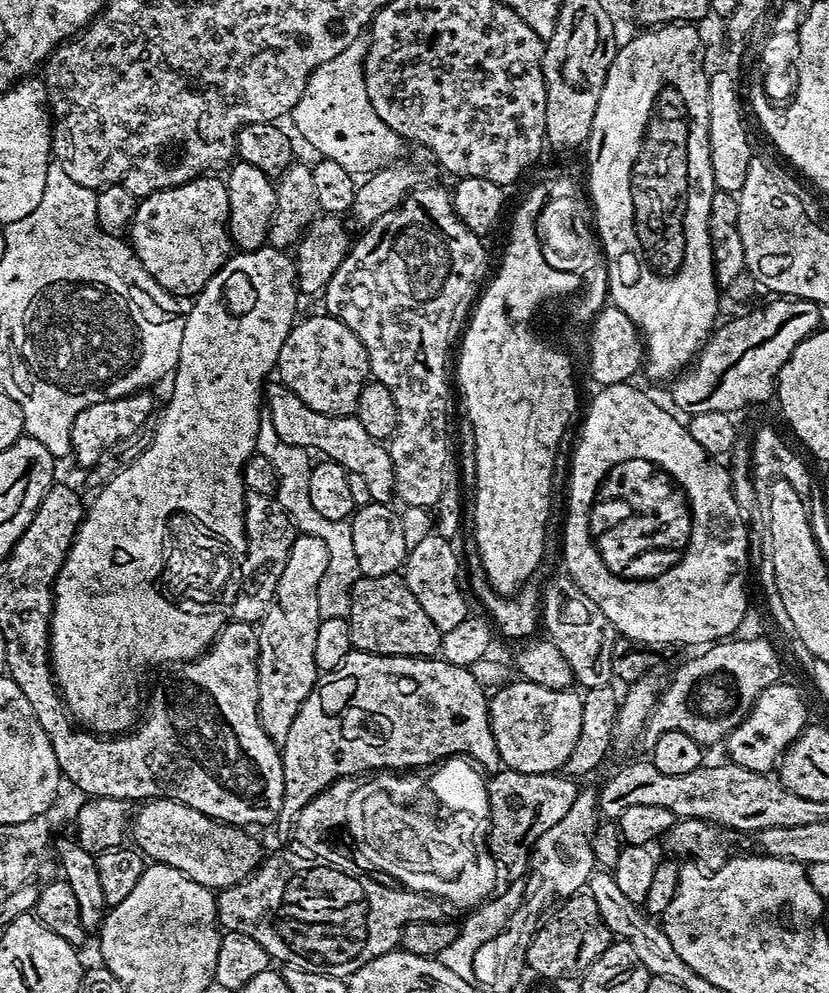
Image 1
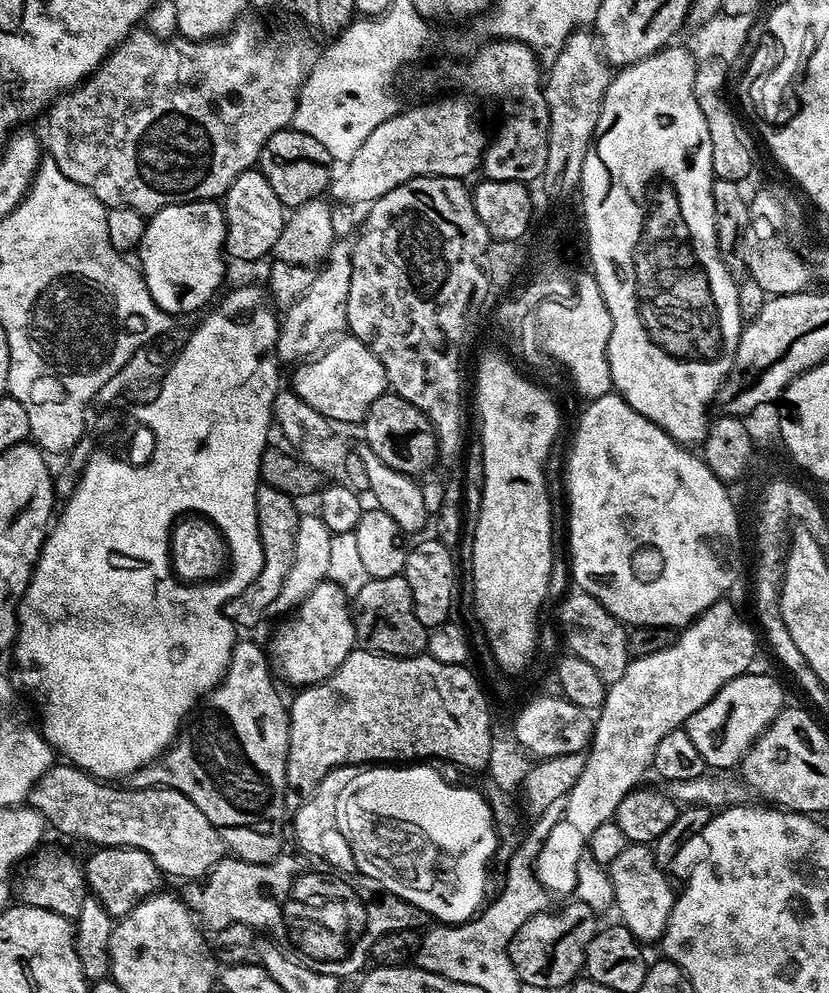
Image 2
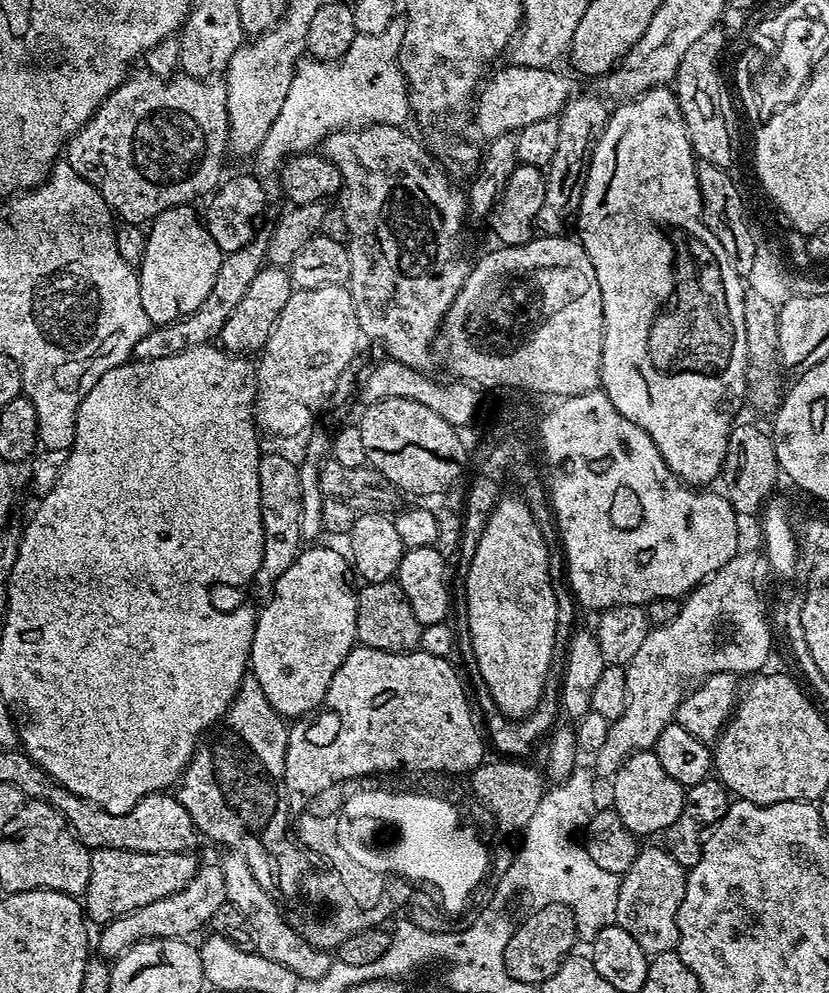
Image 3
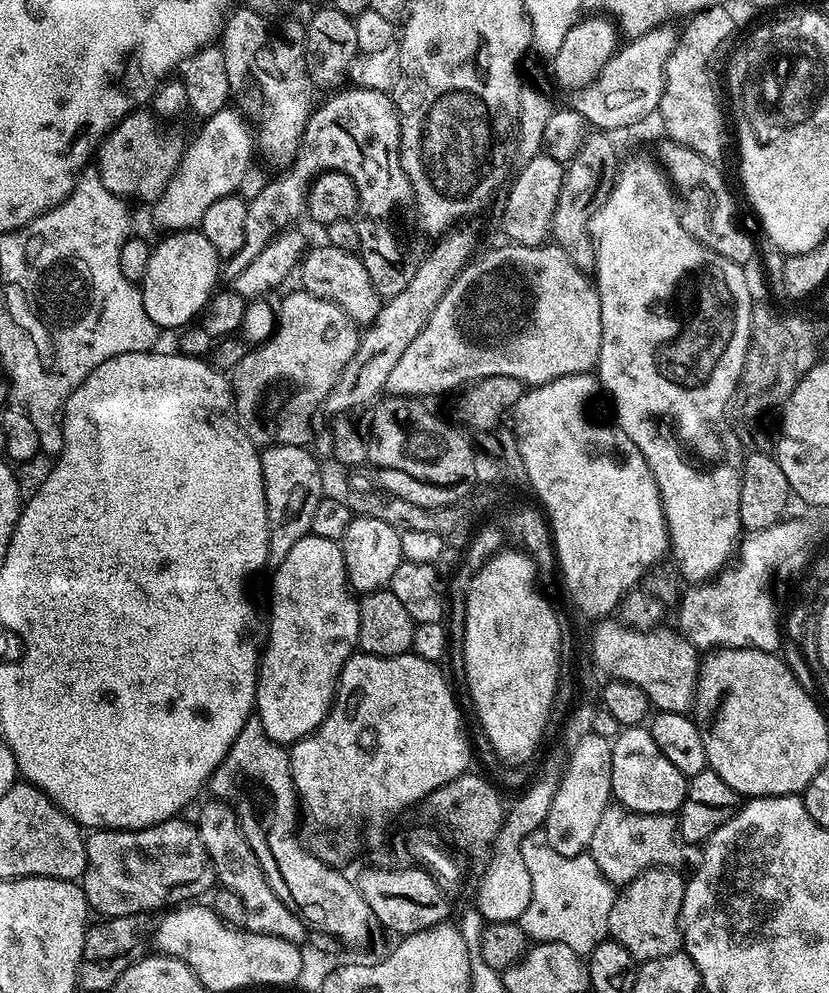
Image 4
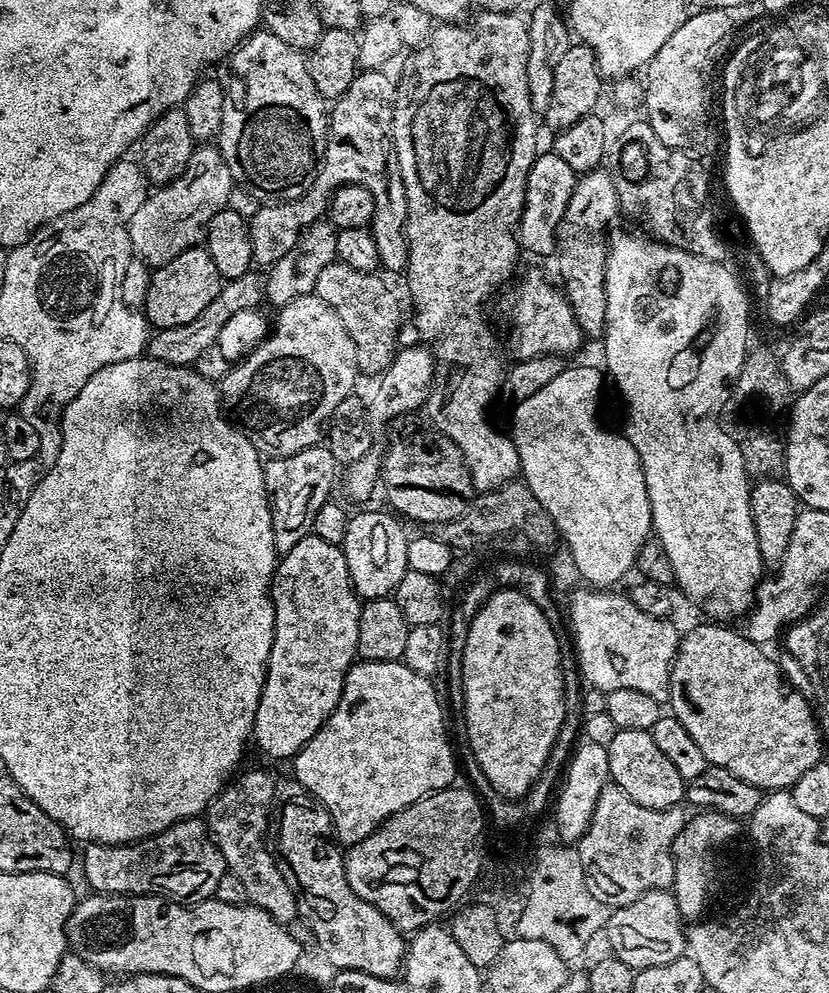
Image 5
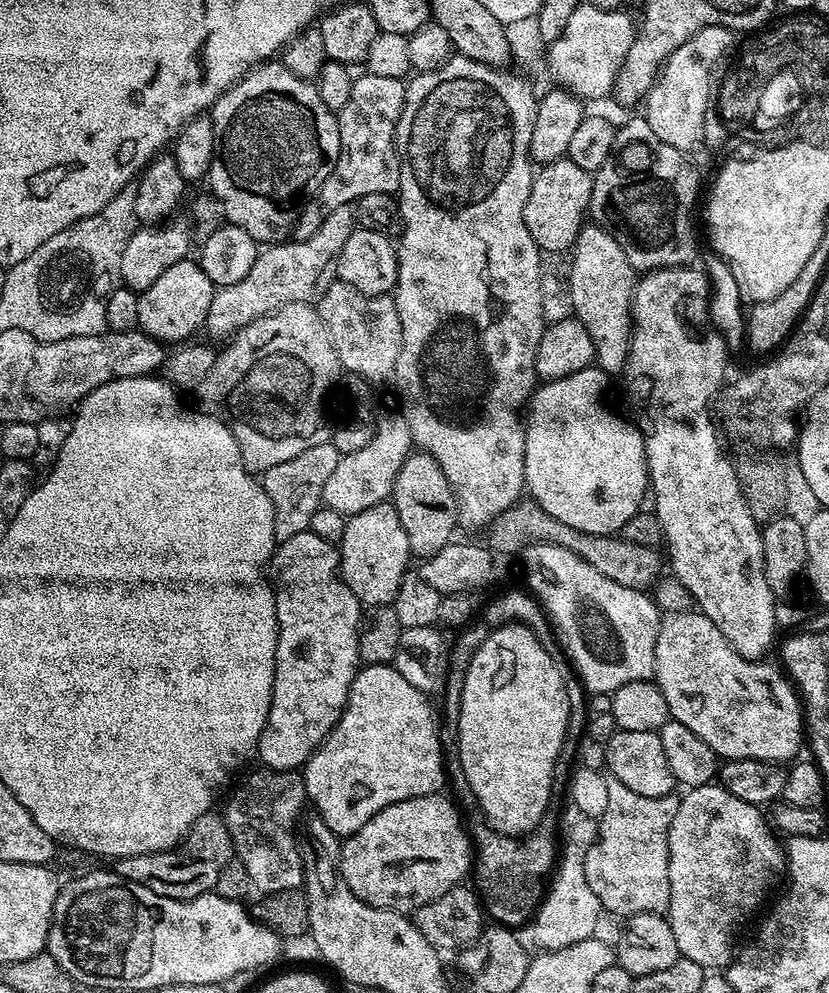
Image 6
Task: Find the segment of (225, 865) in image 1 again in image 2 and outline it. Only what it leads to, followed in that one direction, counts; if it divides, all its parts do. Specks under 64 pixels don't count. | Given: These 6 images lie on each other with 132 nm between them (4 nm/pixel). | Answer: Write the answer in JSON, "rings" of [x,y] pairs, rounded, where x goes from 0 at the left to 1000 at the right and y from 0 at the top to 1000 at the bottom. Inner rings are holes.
{"rings":[[[81,767],[64,768],[63,774],[47,785],[36,796],[33,809],[41,816],[46,816],[53,822],[54,831],[59,835],[69,834],[77,842],[84,842],[89,846],[103,846],[104,849],[111,850],[110,852],[119,852],[123,854],[165,854],[171,856],[176,860],[181,860],[186,864],[186,868],[193,874],[194,879],[201,880],[203,878],[207,882],[218,882],[218,887],[226,888],[228,886],[240,886],[251,881],[252,878],[259,874],[264,866],[271,865],[273,855],[270,853],[270,845],[267,844],[261,838],[261,833],[248,824],[248,820],[244,820],[244,816],[239,816],[239,812],[234,812],[234,808],[229,808],[229,804],[224,804],[224,800],[220,800],[215,796],[209,794],[162,794],[158,792],[151,792],[151,794],[140,794],[139,789],[127,788],[116,784],[113,781],[106,780],[106,778],[99,776],[97,773],[92,773],[88,769]]]}

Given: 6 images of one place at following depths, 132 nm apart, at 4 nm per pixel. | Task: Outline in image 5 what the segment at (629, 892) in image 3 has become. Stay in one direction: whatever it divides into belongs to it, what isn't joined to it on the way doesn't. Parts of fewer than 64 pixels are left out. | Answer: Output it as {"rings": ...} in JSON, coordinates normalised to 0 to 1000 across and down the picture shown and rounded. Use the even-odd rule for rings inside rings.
{"rings":[[[803,894],[784,896],[774,904],[742,915],[733,924],[732,943],[737,962],[768,977],[803,973],[803,969],[813,969],[828,959],[828,926],[819,920],[814,900]]]}

